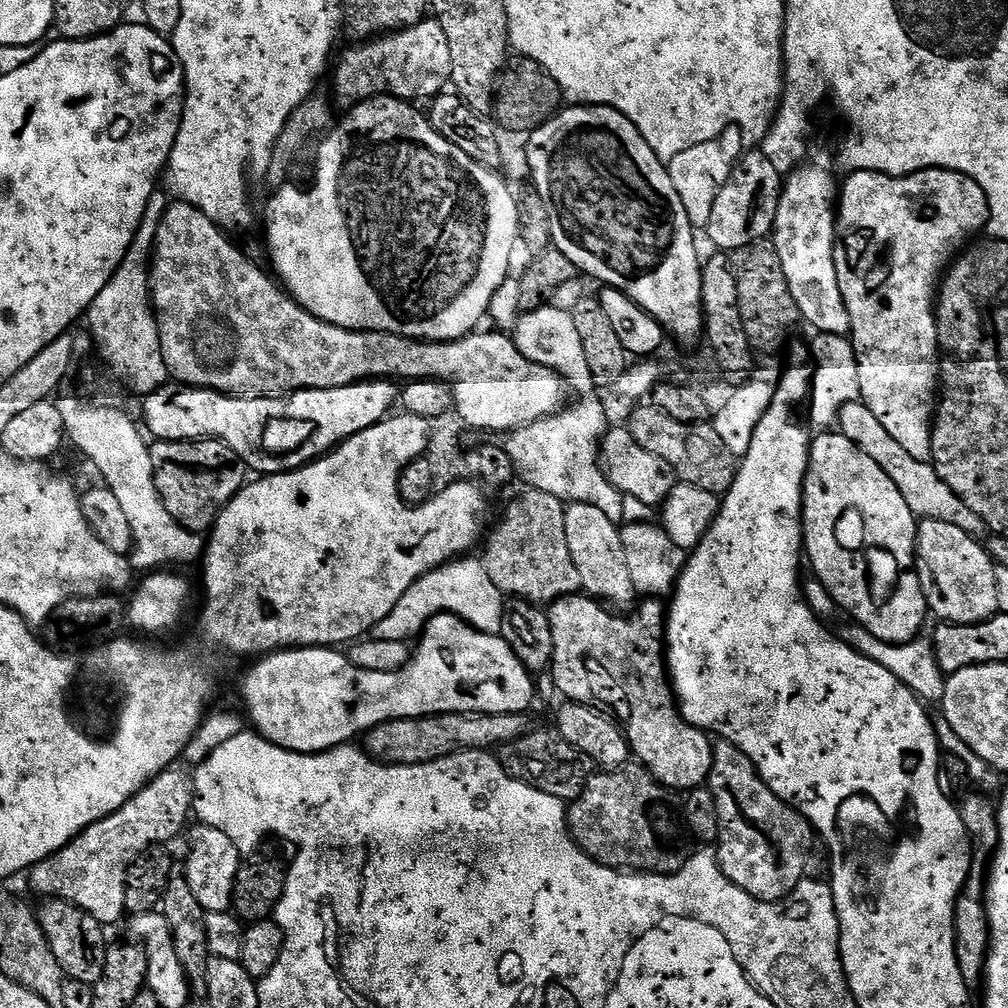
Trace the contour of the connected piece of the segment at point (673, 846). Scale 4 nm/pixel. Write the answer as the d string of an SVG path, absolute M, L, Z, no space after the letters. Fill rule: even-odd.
M625 766L615 770L600 770L592 775L588 779L586 787L582 790L580 797L571 801L570 807L568 808L568 831L572 833L572 839L575 840L576 845L578 845L590 859L597 860L599 864L607 868L627 870L633 874L671 874L679 872L680 867L684 865L693 854L693 849L691 847L688 848L690 833L688 831L688 825L684 823L684 810L681 797L673 792L672 789L662 787L642 766L632 767L633 766Z

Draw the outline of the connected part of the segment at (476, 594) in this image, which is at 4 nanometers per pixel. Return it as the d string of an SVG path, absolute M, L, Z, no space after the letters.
M457 558L414 582L414 586L410 586L410 590L402 594L398 606L394 606L394 610L390 610L390 614L386 614L382 622L372 627L371 635L378 640L408 642L411 641L411 636L412 639L419 637L430 618L443 612L449 612L451 616L465 620L481 630L499 629L500 614L506 604L505 597L498 590L498 586L490 582L490 574L486 574L483 559L468 559L472 558Z

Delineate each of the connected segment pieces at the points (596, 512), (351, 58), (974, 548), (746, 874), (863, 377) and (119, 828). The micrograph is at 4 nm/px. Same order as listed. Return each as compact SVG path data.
M572 502L564 509L566 514L566 542L570 546L570 558L578 566L580 587L587 595L605 605L628 604L637 599L634 582L630 582L630 566L626 566L621 529L598 505L593 502Z
M425 18L412 28L401 28L398 32L369 39L361 48L352 48L336 64L336 96L347 106L355 106L374 96L395 96L397 100L417 102L431 101L449 87L452 79L450 66L450 42L446 30L435 18Z
M920 520L916 530L916 573L922 586L922 594L928 603L929 613L937 616L937 621L950 624L980 624L1000 612L998 602L998 567L992 559L992 553L977 537L966 530L958 530L958 526L950 526L950 522L937 520Z
M717 739L713 743L712 769L708 775L706 787L714 794L714 802L718 806L718 822L720 823L718 847L720 849L715 849L714 855L720 861L722 874L726 874L726 878L730 878L730 882L734 882L734 886L746 890L746 894L750 894L754 898L758 898L759 900L785 900L799 886L801 880L805 879L806 858L810 854L810 846L814 843L814 829L812 824L797 808L792 808L786 802L782 802L782 798L778 798L774 794L774 790L770 790L770 786L766 786L766 782L760 777L758 770L754 766L754 762L750 762L750 758L746 758L746 754L742 754L742 750L738 750L738 746L734 746L728 740Z
M927 168L921 172L915 172L912 176L887 176L881 172L854 172L847 177L849 180L843 181L842 187L838 192L838 215L836 217L836 269L838 270L838 286L842 290L842 298L844 304L848 308L848 313L854 325L854 331L851 333L850 339L852 347L856 349L856 361L858 362L858 382L860 383L860 400L867 404L868 408L874 412L882 426L886 428L887 433L891 435L911 455L923 464L929 463L932 458L932 421L934 419L934 409L938 403L938 330L936 329L936 310L934 307L934 293L937 291L938 285L941 283L942 277L945 275L946 269L953 263L954 257L957 255L956 248L963 249L973 238L979 237L988 226L988 199L982 190L982 186L978 186L978 182L974 182L974 178L970 178L966 174L958 174L951 172L945 168Z
M177 770L161 772L130 802L126 802L114 814L94 822L84 832L79 832L70 843L62 850L58 850L50 858L46 858L31 869L32 888L40 898L65 900L78 906L83 912L89 912L99 924L111 926L126 916L124 903L126 902L127 870L141 852L153 846L167 845L167 840L172 840L176 835L185 831L190 817L194 812L194 784Z

